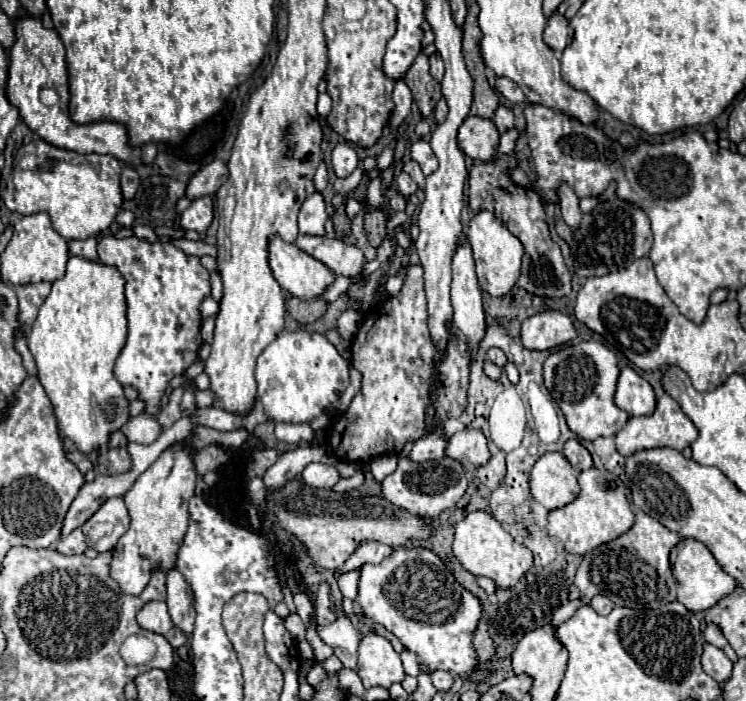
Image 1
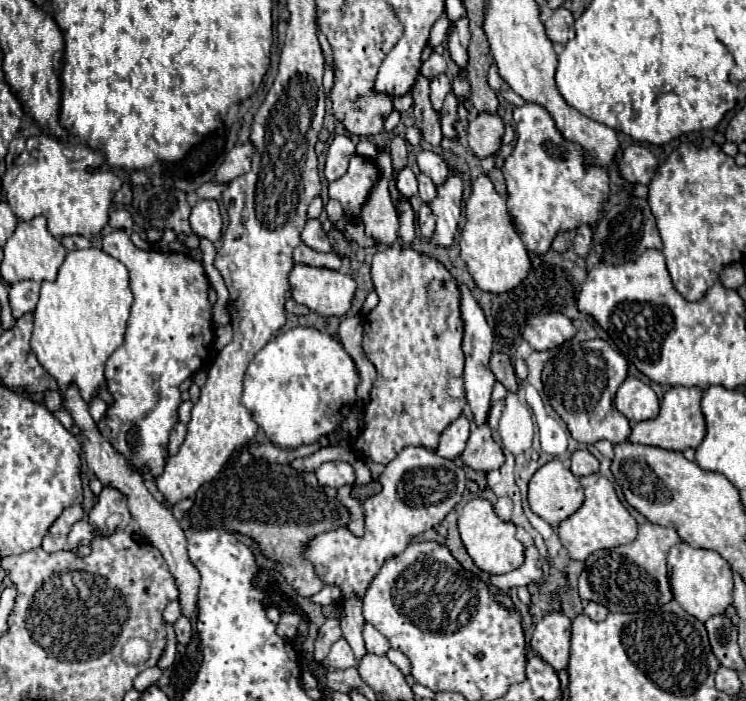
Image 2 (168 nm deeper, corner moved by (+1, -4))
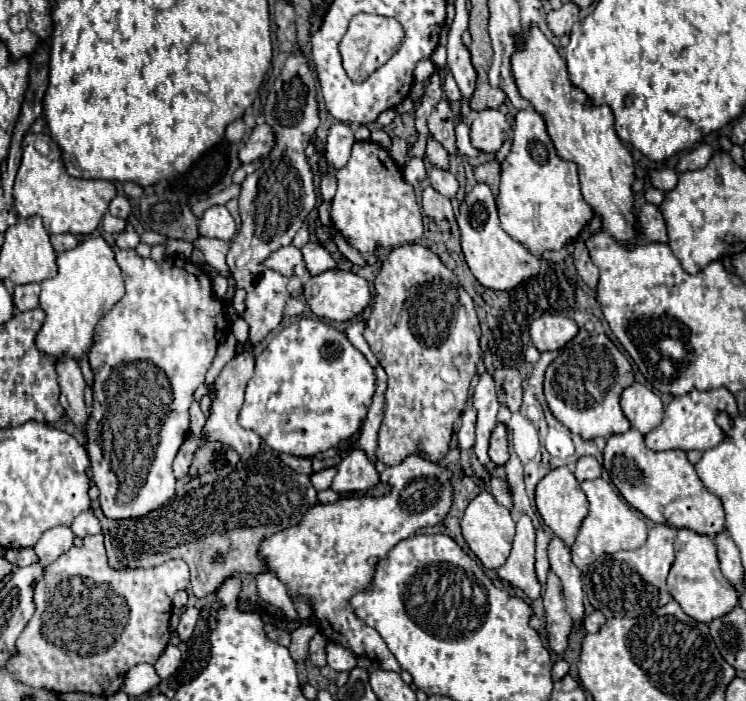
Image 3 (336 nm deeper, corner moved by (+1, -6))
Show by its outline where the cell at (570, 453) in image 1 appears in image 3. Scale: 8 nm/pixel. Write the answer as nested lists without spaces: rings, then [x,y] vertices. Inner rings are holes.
[[[584,456],[584,458],[580,458],[580,460],[578,460],[574,476],[576,476],[576,480],[578,480],[578,482],[584,482],[584,480],[598,478],[598,476],[600,476],[600,472],[602,472],[600,462],[598,462],[596,458],[592,458],[592,456]]]

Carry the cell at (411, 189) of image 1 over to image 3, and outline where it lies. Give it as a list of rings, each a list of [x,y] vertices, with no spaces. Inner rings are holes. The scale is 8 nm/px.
[[[406,158],[406,162],[404,162],[404,168],[402,168],[402,172],[404,172],[404,180],[408,182],[408,184],[412,184],[414,188],[418,188],[422,182],[424,182],[424,178],[426,178],[426,164],[424,164],[424,158]]]

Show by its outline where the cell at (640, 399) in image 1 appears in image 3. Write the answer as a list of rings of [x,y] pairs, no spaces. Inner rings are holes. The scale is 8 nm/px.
[[[634,382],[622,392],[622,412],[630,420],[634,428],[638,428],[642,434],[648,434],[652,428],[656,428],[664,418],[664,406],[662,400],[644,384]]]

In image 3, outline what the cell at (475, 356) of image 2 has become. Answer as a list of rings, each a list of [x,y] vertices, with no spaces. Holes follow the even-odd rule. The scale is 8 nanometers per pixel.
[[[482,374],[474,388],[472,388],[472,406],[478,410],[478,424],[476,424],[476,444],[474,444],[474,454],[478,462],[494,474],[496,464],[488,456],[488,444],[490,444],[490,434],[496,428],[496,414],[498,414],[498,398],[496,398],[496,388],[494,380],[490,374]]]

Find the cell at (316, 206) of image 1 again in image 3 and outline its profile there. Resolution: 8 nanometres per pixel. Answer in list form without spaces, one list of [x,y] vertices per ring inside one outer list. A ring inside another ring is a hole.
[[[308,242],[302,248],[302,258],[304,258],[304,266],[306,266],[310,276],[316,276],[316,274],[322,274],[326,270],[334,270],[336,268],[336,262],[332,260],[328,250],[320,242],[314,242],[314,244]]]

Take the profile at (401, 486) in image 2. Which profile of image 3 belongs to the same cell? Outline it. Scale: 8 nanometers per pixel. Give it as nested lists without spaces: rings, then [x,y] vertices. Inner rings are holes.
[[[408,456],[404,464],[386,466],[380,480],[392,486],[388,496],[348,496],[334,504],[314,504],[296,526],[264,538],[258,548],[258,558],[268,572],[276,574],[276,578],[288,588],[290,596],[306,596],[310,600],[318,620],[318,630],[328,642],[344,646],[354,656],[380,660],[382,670],[400,672],[402,668],[382,636],[356,618],[348,600],[356,592],[368,588],[378,560],[400,540],[412,536],[420,528],[444,520],[452,504],[452,486],[448,470],[424,460],[422,456]]]

